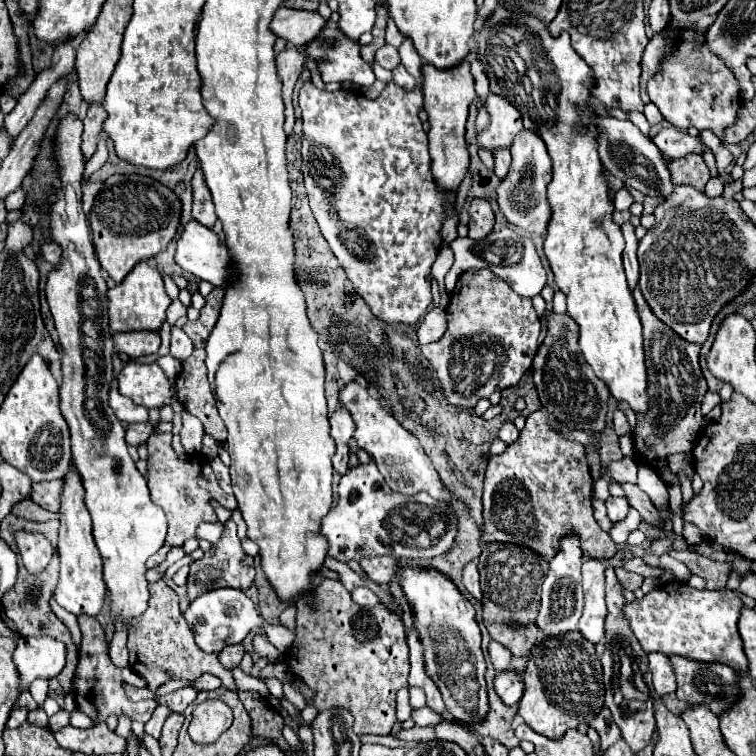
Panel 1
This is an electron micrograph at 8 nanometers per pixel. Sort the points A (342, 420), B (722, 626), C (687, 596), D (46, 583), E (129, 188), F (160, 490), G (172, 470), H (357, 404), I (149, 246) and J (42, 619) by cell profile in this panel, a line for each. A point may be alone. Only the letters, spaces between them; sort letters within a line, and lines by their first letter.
A
B C
D J
E I
F G
H

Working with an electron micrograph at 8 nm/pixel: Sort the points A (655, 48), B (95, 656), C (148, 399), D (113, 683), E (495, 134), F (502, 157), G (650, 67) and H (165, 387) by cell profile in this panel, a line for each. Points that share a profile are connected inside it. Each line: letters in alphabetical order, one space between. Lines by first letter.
A G
B D
C H
E
F

